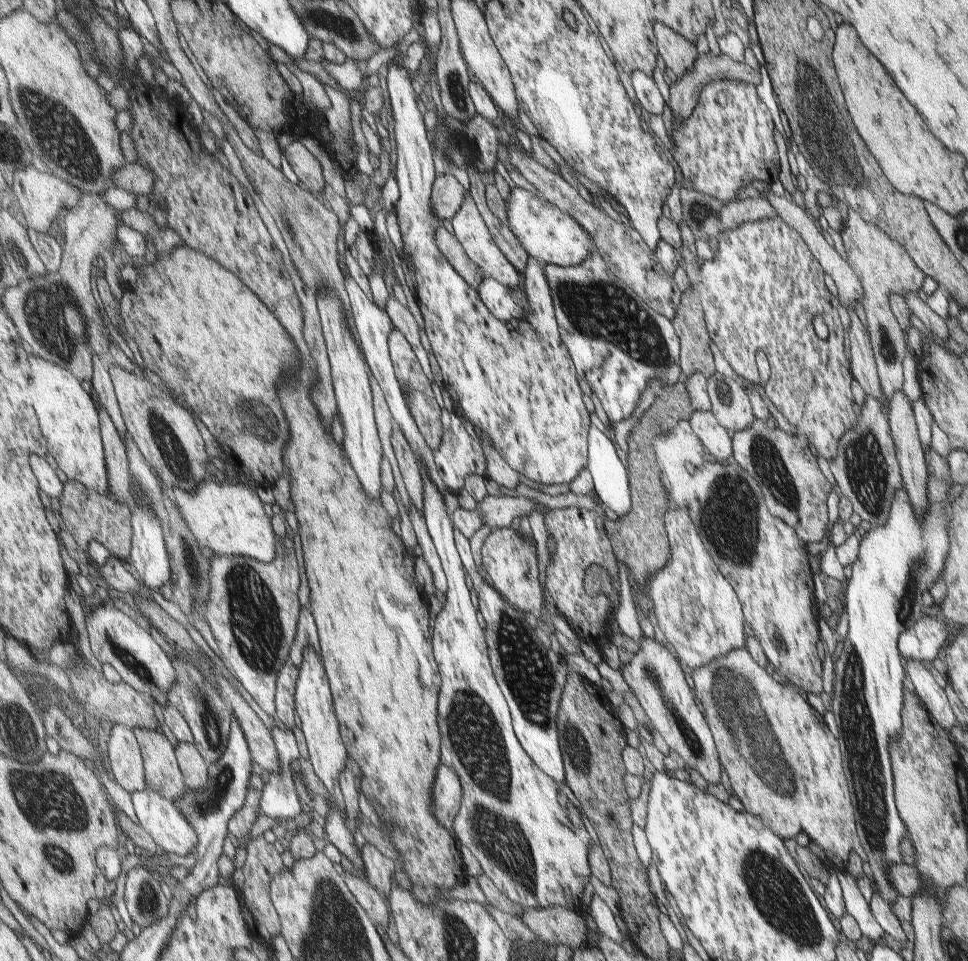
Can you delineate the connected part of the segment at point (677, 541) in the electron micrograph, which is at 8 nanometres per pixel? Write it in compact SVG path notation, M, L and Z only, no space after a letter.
M683 508L667 509L667 540L671 540L671 564L667 564L667 568L663 568L661 572L651 574L643 590L645 595L651 596L651 600L654 601L655 608L651 608L651 612L657 620L655 624L665 640L673 646L673 652L679 656L679 660L683 660L684 666L699 668L743 646L744 616L741 616L742 608L739 608L740 602L737 602L733 588L709 558L697 529Z

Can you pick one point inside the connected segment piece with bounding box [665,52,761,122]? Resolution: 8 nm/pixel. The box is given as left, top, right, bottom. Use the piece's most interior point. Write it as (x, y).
(706, 67)

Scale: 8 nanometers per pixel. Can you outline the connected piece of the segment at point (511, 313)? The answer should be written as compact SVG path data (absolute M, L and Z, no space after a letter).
M484 276L477 288L483 304L489 309L491 316L498 317L504 323L509 320L524 321L525 311L522 310L509 295L509 290L491 277Z

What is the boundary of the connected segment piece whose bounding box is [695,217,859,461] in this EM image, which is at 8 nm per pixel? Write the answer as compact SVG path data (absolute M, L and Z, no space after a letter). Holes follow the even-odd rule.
M779 217L768 220L759 220L759 222L747 222L741 224L735 230L721 230L717 236L717 250L713 254L711 260L703 261L698 272L699 284L696 287L699 301L702 303L702 308L705 318L705 326L710 340L717 347L717 350L722 354L723 358L728 362L731 370L743 378L747 384L759 384L759 374L757 374L757 366L755 366L755 353L760 350L765 354L769 365L769 378L763 386L765 396L773 402L773 406L777 408L777 412L791 424L795 426L799 432L805 434L809 446L813 446L815 454L825 458L826 461L834 459L838 450L838 443L843 435L846 434L850 428L853 428L858 423L859 408L855 408L855 377L851 372L850 364L850 348L847 348L847 332L843 332L835 308L839 296L835 296L835 288L831 288L831 276L823 272L822 265L815 260L813 253L805 241L792 229L789 228ZM821 315L825 327L827 328L827 335L819 336L819 332L815 332L815 316Z

